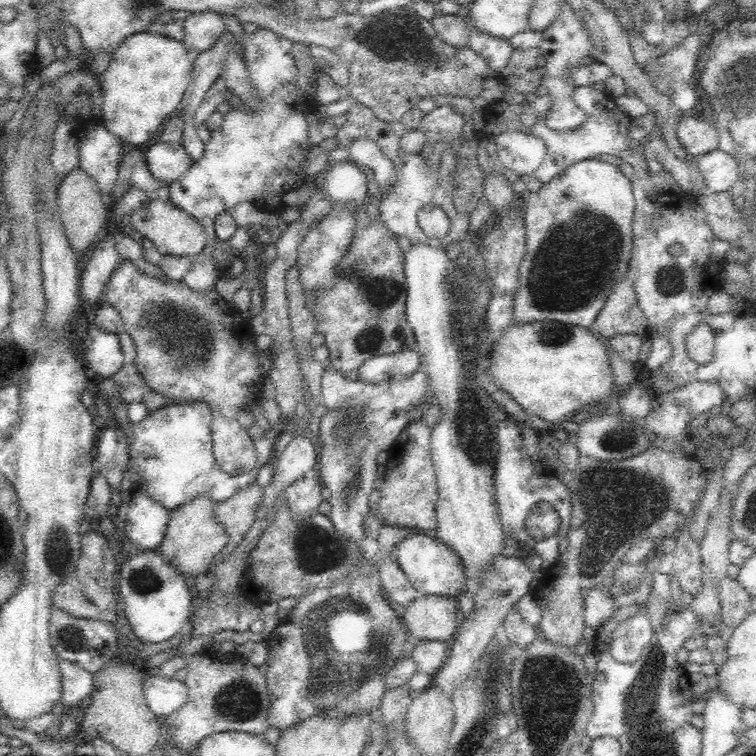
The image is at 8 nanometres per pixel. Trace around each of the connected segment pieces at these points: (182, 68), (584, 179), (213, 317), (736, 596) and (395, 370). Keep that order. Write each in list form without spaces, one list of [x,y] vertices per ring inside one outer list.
[[[140,32],[123,39],[113,52],[112,60],[100,78],[102,90],[101,122],[123,144],[140,147],[151,138],[157,138],[167,118],[179,107],[188,88],[193,62],[188,58],[189,50],[182,41],[172,40],[152,32]]]
[[[600,159],[581,160],[576,164],[567,166],[561,173],[558,173],[550,182],[543,184],[537,192],[531,192],[521,200],[524,208],[526,246],[523,260],[519,267],[518,286],[513,292],[515,299],[514,321],[530,322],[535,320],[559,321],[564,324],[590,329],[602,307],[608,301],[614,288],[627,276],[629,263],[634,254],[634,244],[632,235],[633,219],[635,215],[635,198],[631,180],[628,179],[620,169],[614,164]]]
[[[125,262],[121,263],[115,269],[112,274],[110,283],[106,286],[103,293],[103,302],[113,305],[113,307],[120,313],[122,320],[124,321],[125,332],[130,334],[134,345],[136,346],[136,360],[134,360],[134,367],[137,368],[139,373],[139,380],[144,380],[145,388],[150,391],[158,392],[158,394],[163,394],[172,403],[180,403],[183,401],[202,401],[209,404],[211,407],[211,412],[213,413],[212,431],[214,434],[212,437],[213,442],[213,455],[216,464],[226,473],[230,473],[230,476],[238,476],[242,473],[250,472],[257,462],[257,452],[255,444],[253,443],[252,437],[249,434],[249,429],[243,428],[238,423],[238,414],[242,410],[254,410],[258,400],[260,400],[260,388],[264,384],[264,378],[267,378],[267,374],[264,374],[262,366],[260,366],[260,360],[258,360],[259,350],[256,349],[254,341],[256,340],[256,334],[254,334],[254,329],[250,325],[250,319],[244,318],[242,312],[240,312],[236,307],[234,307],[231,301],[228,301],[223,294],[220,294],[218,290],[208,290],[208,292],[195,292],[191,290],[183,281],[172,281],[158,280],[154,276],[149,276],[148,274],[141,274],[140,270],[136,266],[136,263]]]
[[[728,575],[720,580],[721,619],[727,626],[736,627],[752,610],[753,598],[748,591]]]
[[[405,348],[394,355],[376,356],[366,360],[358,369],[358,378],[370,384],[392,380],[406,380],[420,371],[421,361],[417,350]]]

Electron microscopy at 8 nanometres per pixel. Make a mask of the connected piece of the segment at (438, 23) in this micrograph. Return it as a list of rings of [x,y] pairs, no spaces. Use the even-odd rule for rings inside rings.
[[[435,15],[431,20],[438,38],[456,48],[467,46],[471,28],[467,18],[458,15]]]

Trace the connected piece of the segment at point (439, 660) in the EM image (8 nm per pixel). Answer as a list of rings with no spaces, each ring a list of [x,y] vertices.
[[[417,640],[411,652],[418,672],[436,676],[448,658],[449,643],[440,640]]]

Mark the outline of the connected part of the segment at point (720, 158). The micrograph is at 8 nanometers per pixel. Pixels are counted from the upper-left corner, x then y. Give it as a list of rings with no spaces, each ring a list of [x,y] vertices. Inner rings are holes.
[[[719,148],[694,160],[697,172],[710,193],[726,192],[738,178],[738,165],[732,154]]]

